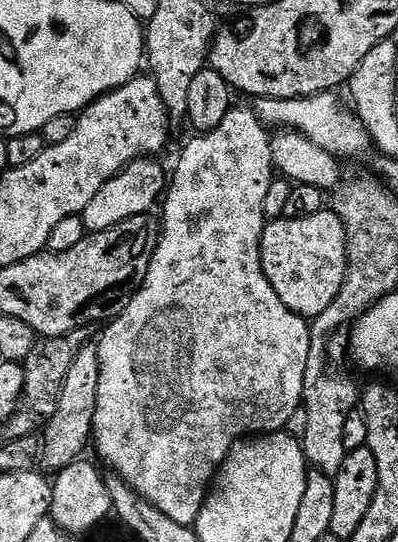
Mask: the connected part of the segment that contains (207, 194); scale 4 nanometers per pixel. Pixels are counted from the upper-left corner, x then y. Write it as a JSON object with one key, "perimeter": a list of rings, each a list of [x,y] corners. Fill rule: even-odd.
{"perimeter":[[[233,111],[226,115],[226,119],[222,119],[222,123],[218,123],[218,127],[214,127],[214,131],[202,133],[193,138],[193,141],[181,151],[180,158],[176,161],[176,170],[173,173],[171,170],[170,184],[167,186],[166,196],[162,201],[162,209],[164,205],[163,232],[160,234],[160,242],[155,255],[152,256],[148,273],[144,276],[144,282],[131,294],[130,300],[123,306],[125,309],[121,311],[120,318],[105,331],[104,338],[98,341],[100,378],[98,379],[98,403],[92,424],[94,449],[96,445],[101,459],[112,468],[111,472],[122,478],[133,491],[145,497],[151,505],[158,507],[158,511],[170,515],[174,523],[190,526],[195,526],[204,506],[204,498],[208,496],[220,466],[224,464],[236,441],[249,435],[279,433],[287,430],[290,415],[294,415],[294,411],[302,408],[306,367],[310,359],[310,351],[314,347],[314,341],[312,341],[314,333],[309,322],[294,311],[290,311],[290,307],[286,307],[286,303],[278,299],[278,291],[270,287],[270,279],[266,279],[262,271],[260,244],[266,224],[263,199],[274,180],[272,137],[269,130],[255,112]]]}

